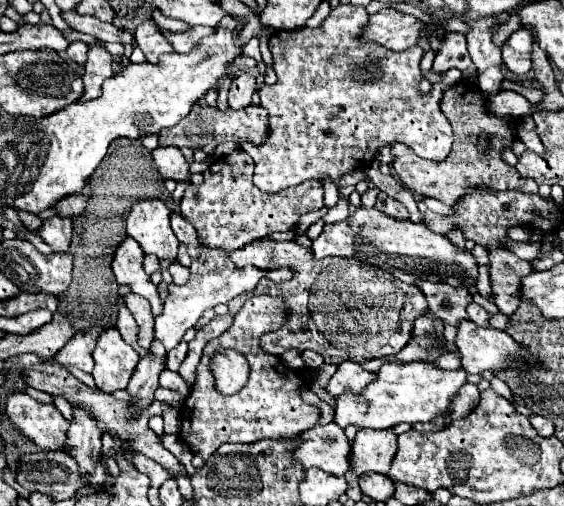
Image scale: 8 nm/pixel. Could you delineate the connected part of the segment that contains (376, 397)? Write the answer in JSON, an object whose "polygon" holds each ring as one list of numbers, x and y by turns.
{"polygon":[[390,360,382,364,376,378,360,392,344,392,336,398,336,418,340,428,356,426,358,430,386,430,402,422,430,422,436,416,448,416,448,404,466,384,466,372,440,370,428,362,400,362]]}

